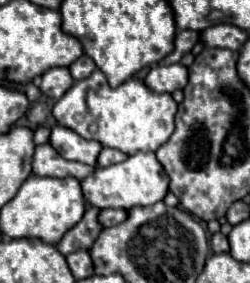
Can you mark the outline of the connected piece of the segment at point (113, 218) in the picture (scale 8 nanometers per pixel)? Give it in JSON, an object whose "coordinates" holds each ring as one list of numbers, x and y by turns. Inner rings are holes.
{"coordinates":[[102,210,100,222,104,226,116,226,116,224,122,224,126,220,126,216,128,216,126,210]]}

